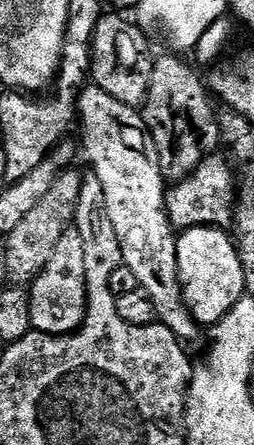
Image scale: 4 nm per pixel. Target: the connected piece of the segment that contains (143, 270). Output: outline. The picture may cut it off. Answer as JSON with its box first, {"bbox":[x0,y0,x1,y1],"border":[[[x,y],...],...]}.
{"bbox":[76,84,199,340],"border":[[[92,84],[77,95],[76,117],[81,122],[80,149],[83,158],[89,161],[88,169],[103,184],[103,200],[107,204],[107,217],[115,227],[115,236],[119,236],[119,248],[123,252],[123,264],[131,268],[131,273],[139,280],[141,289],[151,296],[151,304],[155,304],[155,312],[160,325],[171,328],[178,338],[188,340],[199,333],[197,321],[190,316],[181,301],[181,285],[177,272],[177,239],[175,227],[169,222],[169,214],[165,211],[167,179],[161,173],[159,152],[155,148],[155,140],[145,126],[144,117],[134,107],[119,104],[115,96],[107,96],[103,88]]]}

